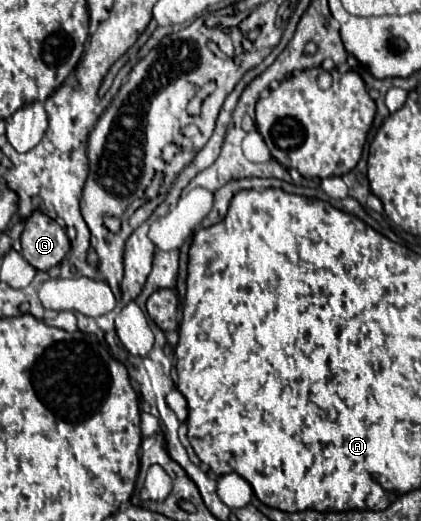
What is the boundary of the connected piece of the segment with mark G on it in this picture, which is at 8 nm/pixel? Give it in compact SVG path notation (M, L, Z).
M35 210L21 234L21 254L37 270L57 266L69 252L69 238L65 230L47 214Z

